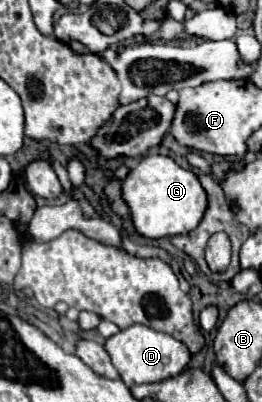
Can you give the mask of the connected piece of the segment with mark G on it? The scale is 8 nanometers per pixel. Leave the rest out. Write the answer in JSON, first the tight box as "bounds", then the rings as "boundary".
{"bounds":[122,154,206,240],"boundary":[[[160,154],[142,158],[142,162],[128,172],[122,182],[122,198],[128,204],[136,232],[150,240],[188,234],[198,226],[206,210],[206,192],[202,190],[198,176]]]}

